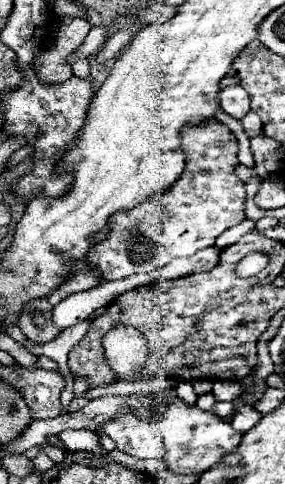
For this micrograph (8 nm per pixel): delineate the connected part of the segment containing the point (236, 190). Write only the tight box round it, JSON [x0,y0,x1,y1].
[87,120,245,280]

